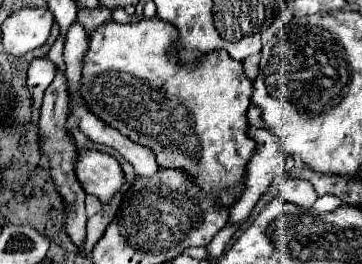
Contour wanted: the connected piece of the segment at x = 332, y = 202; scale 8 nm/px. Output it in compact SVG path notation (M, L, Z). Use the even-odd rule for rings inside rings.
M323 196L323 198L317 198L317 202L313 204L313 208L317 212L333 212L335 208L339 208L343 202L337 198L337 196Z

